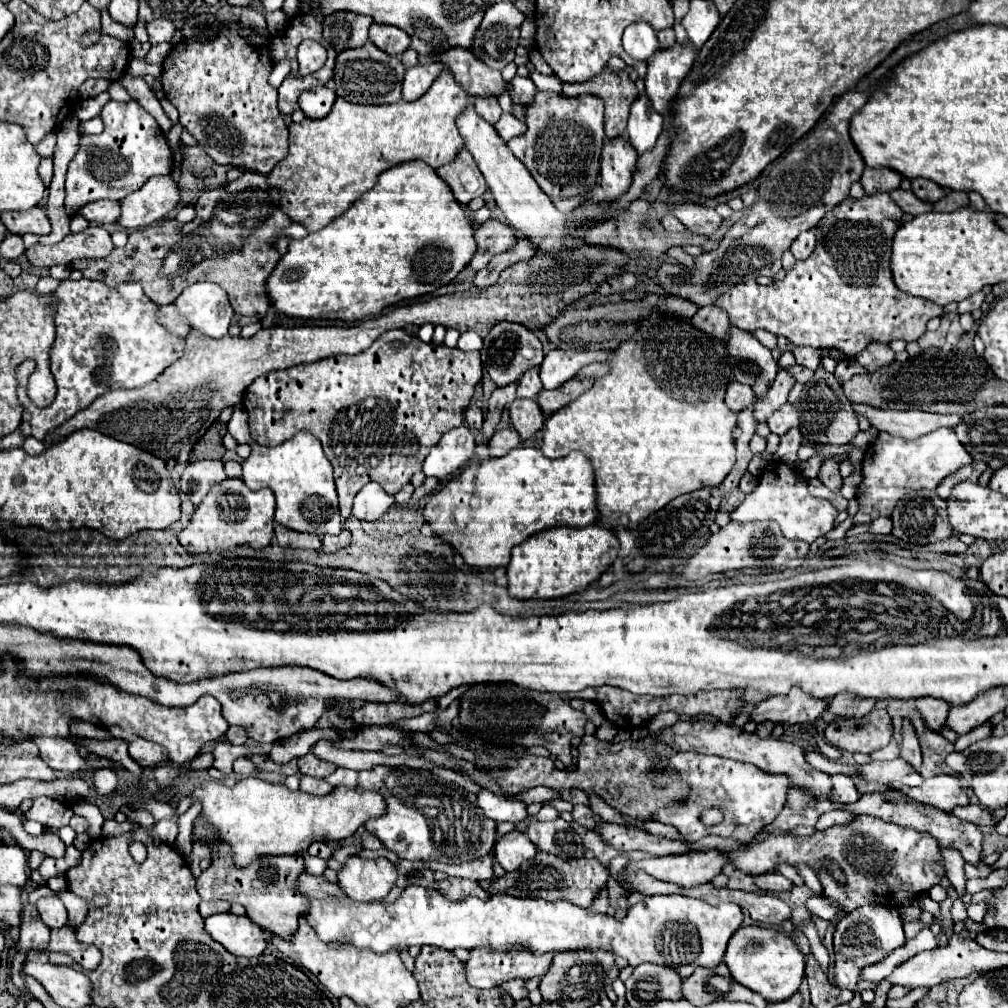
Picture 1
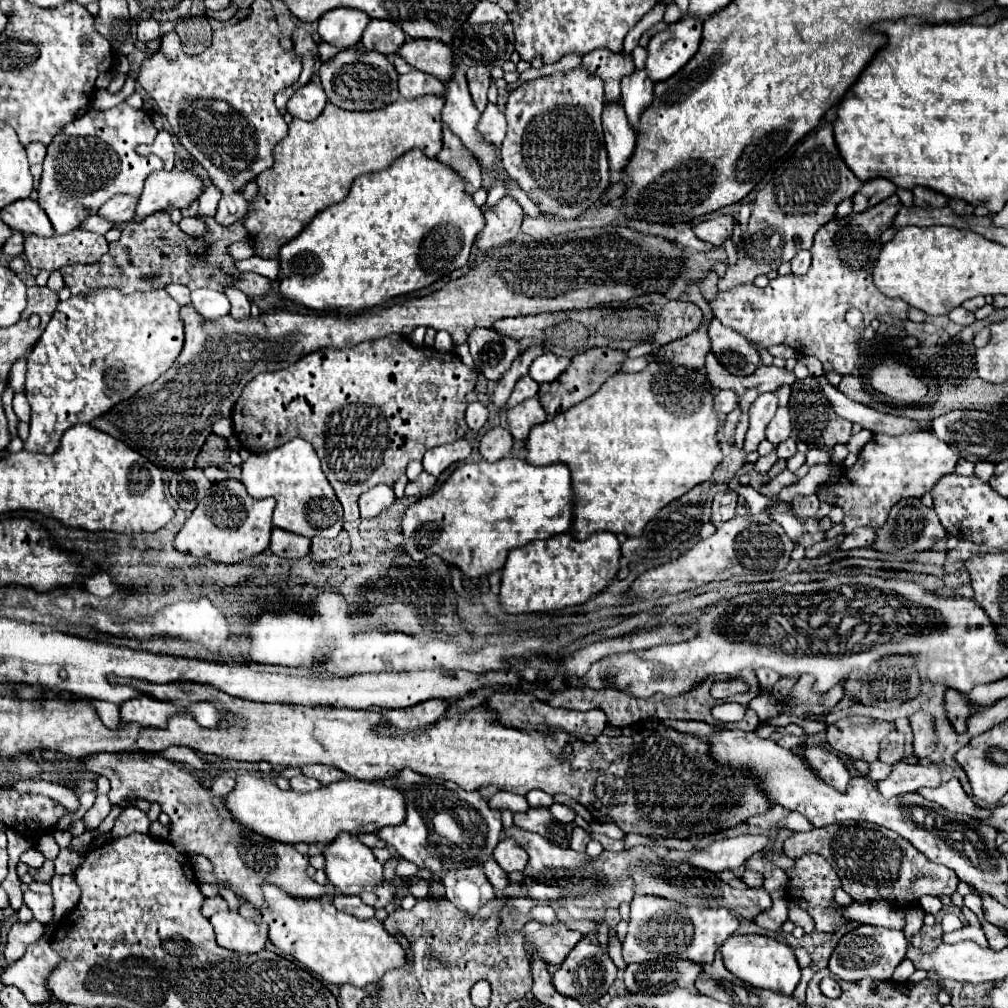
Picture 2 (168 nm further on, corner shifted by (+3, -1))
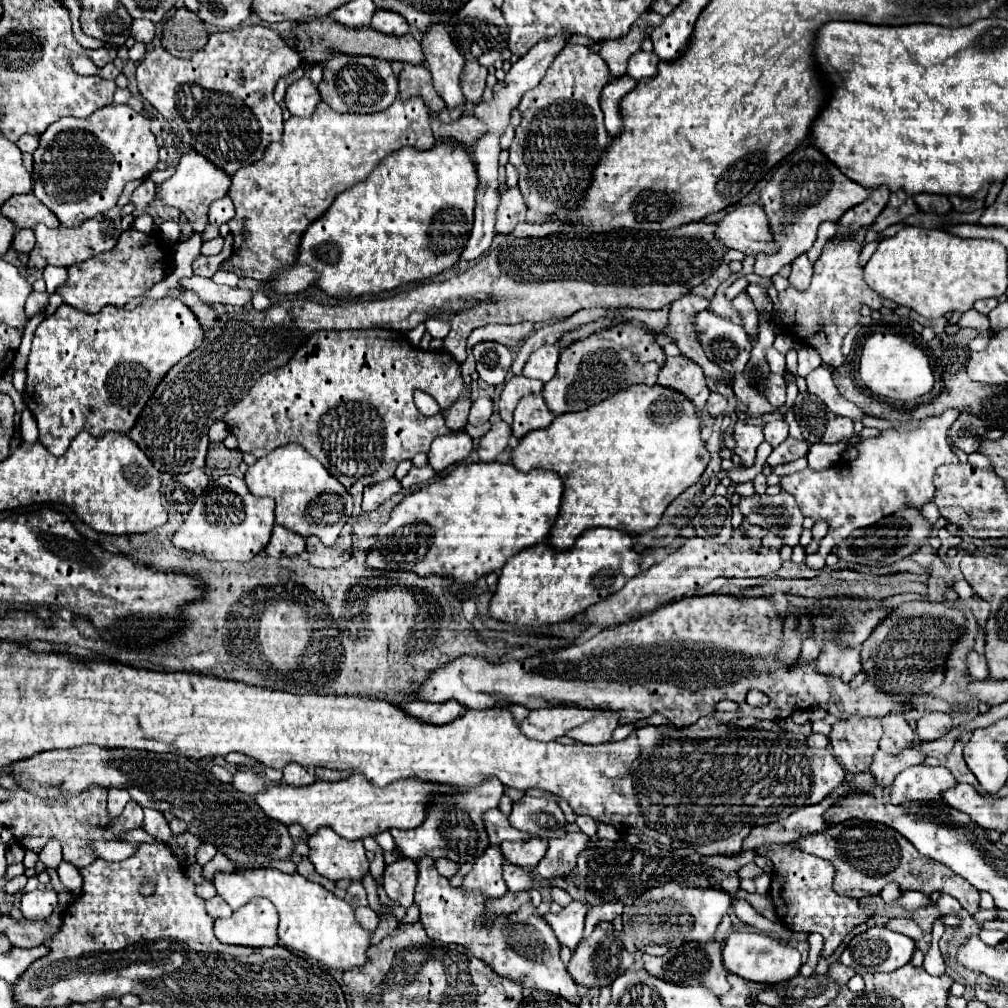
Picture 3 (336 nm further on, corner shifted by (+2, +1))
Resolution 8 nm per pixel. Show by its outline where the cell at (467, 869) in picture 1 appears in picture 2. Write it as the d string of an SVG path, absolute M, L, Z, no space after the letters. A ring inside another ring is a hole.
M493 859L485 861L485 863L483 863L483 871L485 871L489 883L491 883L497 891L503 891L503 889L509 885L507 873L497 865L497 861L493 861Z

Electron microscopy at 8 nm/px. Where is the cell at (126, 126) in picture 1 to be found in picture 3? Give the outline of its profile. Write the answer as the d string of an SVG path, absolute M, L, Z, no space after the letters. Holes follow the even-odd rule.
M106 105L96 109L86 119L64 117L52 123L40 135L40 147L34 153L34 171L32 171L32 193L60 219L66 227L78 227L86 219L92 219L98 213L112 209L118 203L118 197L126 183L148 177L158 163L158 145L150 131L150 119L136 113L128 105Z

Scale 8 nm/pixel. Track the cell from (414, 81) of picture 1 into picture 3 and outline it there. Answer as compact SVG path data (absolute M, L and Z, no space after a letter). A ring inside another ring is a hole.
M404 63L404 69L398 77L400 83L400 99L410 99L410 97L420 97L424 99L426 107L432 113L440 113L446 109L446 103L440 95L436 95L434 85L432 85L432 75L424 65L412 65Z

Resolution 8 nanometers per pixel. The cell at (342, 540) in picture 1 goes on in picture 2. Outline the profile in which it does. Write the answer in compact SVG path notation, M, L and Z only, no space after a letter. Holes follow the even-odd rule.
M343 531L337 539L323 539L323 537L313 537L311 541L311 557L319 563L337 559L339 555L345 555L349 551L349 535Z

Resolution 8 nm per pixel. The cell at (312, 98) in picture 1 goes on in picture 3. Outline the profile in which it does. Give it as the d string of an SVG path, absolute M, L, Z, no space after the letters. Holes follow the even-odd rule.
M302 77L294 81L284 95L286 109L296 117L308 117L314 113L316 105L320 103L320 93L316 87L312 87L312 81L308 77Z

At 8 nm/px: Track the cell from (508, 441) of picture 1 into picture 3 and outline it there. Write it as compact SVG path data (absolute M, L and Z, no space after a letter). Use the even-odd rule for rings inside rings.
M498 421L492 425L492 429L480 439L478 443L478 455L482 461L494 461L498 453L502 453L508 447L508 439L512 435L512 429L508 423Z

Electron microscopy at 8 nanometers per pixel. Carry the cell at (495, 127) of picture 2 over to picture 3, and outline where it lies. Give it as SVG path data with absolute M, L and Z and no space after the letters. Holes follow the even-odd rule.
M462 115L454 123L440 123L436 117L430 117L430 123L432 123L432 133L436 139L452 137L466 147L470 147L484 133L484 123L476 119L474 115Z

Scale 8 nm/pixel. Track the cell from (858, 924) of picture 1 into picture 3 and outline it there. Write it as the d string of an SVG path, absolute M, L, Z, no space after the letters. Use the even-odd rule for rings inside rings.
M870 927L852 939L840 961L850 967L864 965L870 973L896 971L912 959L914 949L916 943L900 933L888 927Z

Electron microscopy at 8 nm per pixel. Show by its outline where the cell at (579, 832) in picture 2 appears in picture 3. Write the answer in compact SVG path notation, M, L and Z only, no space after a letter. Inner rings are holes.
M566 833L564 837L550 839L548 843L548 853L536 867L536 873L552 881L556 877L568 877L576 865L576 857L586 849L588 837L584 833Z

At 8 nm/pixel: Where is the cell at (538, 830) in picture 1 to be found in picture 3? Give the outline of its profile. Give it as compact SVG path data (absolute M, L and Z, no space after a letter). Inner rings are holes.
M526 795L512 803L508 821L518 831L528 831L530 835L538 835L542 839L566 835L564 813L552 799L536 799Z

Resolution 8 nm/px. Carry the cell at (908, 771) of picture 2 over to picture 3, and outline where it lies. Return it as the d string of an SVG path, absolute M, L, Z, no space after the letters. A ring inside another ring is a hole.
M928 765L908 767L894 779L890 787L890 803L892 805L904 805L910 801L942 803L942 793L956 785L958 783L954 775L946 767L928 767Z

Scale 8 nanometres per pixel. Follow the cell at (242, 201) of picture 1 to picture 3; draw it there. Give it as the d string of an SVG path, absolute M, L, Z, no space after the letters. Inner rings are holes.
M130 227L120 235L112 251L106 251L104 255L94 255L84 263L68 267L68 279L56 289L56 293L62 297L66 305L78 311L98 313L108 305L124 307L128 299L144 295L154 283L162 281L164 273L170 267L172 267L172 255L164 245L160 245L158 237L144 235L134 227Z

